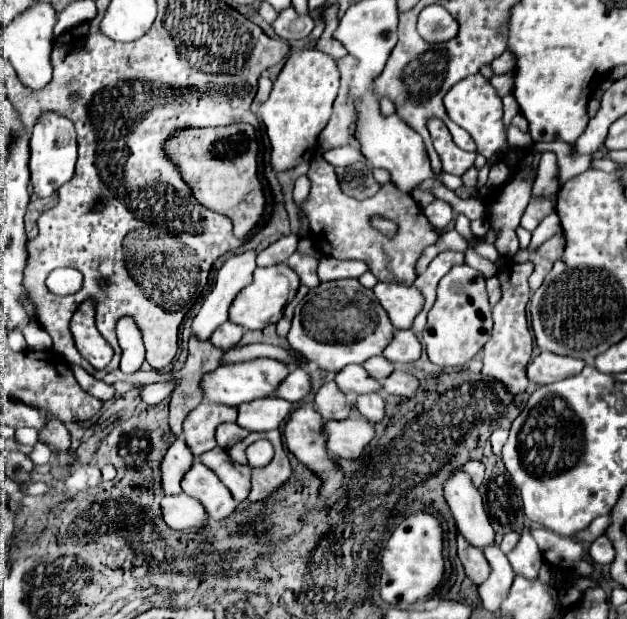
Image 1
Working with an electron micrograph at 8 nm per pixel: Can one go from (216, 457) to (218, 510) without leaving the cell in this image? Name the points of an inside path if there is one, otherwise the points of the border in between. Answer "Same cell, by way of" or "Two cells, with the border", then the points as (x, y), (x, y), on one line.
Two cells, with the border (199, 458), (208, 469), (216, 473), (218, 479), (228, 487), (234, 499), (241, 506)

